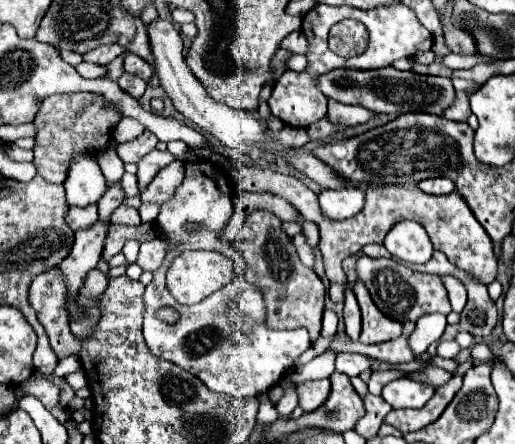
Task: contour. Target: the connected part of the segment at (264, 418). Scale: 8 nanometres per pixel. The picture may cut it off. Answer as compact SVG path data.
M260 396L260 410L258 410L258 424L272 424L278 420L276 406L268 400L268 396Z

